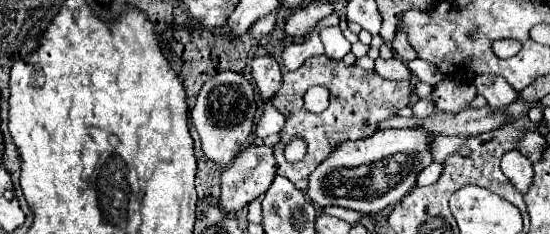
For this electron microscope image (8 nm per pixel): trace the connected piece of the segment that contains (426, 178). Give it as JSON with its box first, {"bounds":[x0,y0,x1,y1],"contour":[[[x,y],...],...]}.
{"bounds":[416,163,442,185],"contour":[[[430,163],[426,169],[422,169],[422,171],[418,173],[416,185],[430,185],[430,183],[436,183],[440,171],[442,171],[442,165],[440,165],[440,163]]]}

